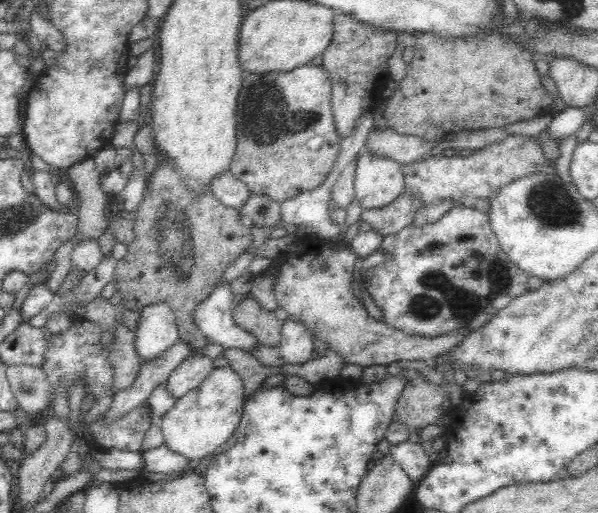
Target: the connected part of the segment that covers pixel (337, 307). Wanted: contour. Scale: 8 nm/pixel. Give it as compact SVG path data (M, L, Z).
M315 233L297 236L291 250L274 259L275 263L268 270L276 276L274 292L278 306L334 348L345 364L364 368L387 366L398 360L432 360L458 346L468 334L468 331L454 331L434 338L408 335L370 317L350 289L350 278L358 255L348 244L332 243Z

